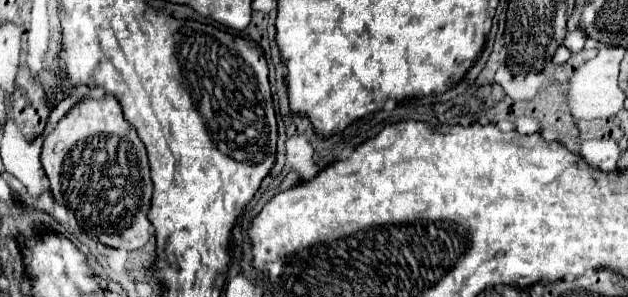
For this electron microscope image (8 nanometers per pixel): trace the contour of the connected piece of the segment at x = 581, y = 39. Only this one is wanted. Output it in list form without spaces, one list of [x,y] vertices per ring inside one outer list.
[[[576,27],[572,33],[568,33],[568,35],[566,35],[566,39],[564,39],[564,45],[566,45],[572,53],[582,51],[584,43],[586,43],[586,35],[584,35],[584,33],[582,33],[582,29],[578,29],[578,27]]]

